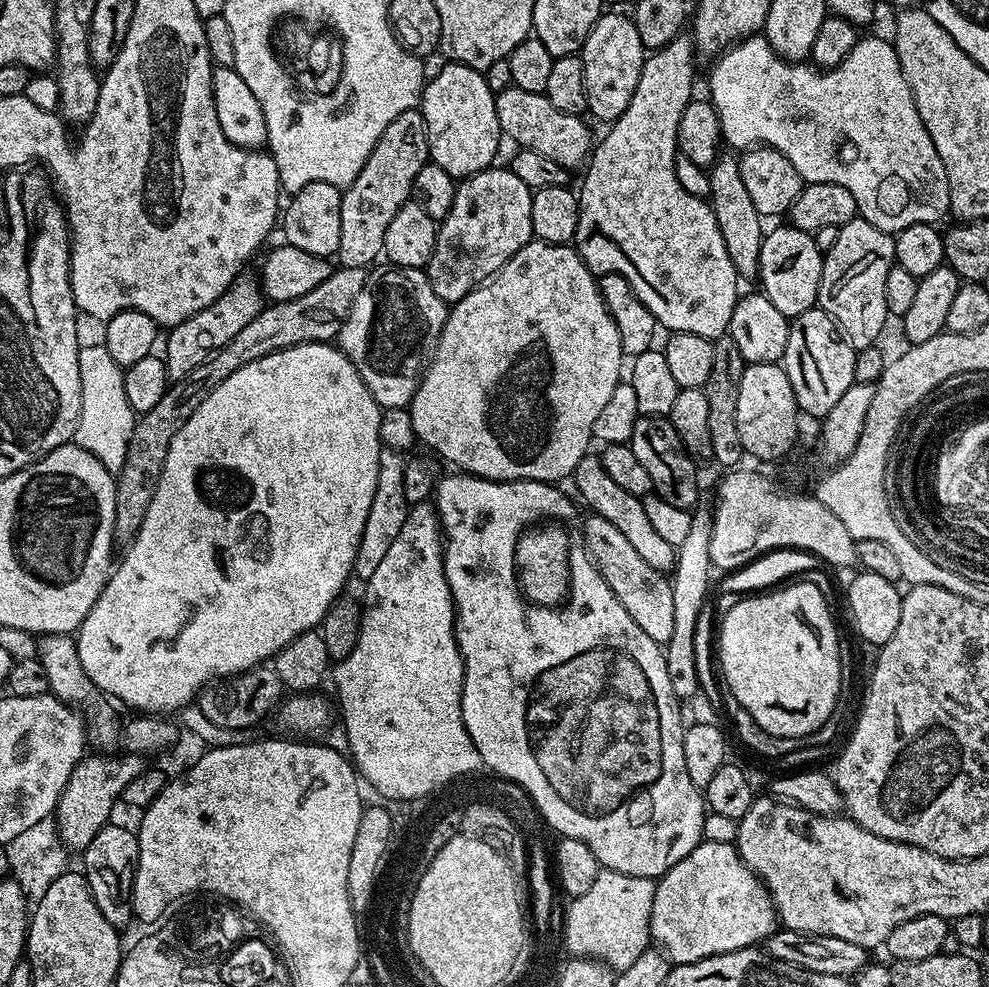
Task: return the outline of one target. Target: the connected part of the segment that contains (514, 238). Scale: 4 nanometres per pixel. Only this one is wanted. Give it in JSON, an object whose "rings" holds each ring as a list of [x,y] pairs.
{"rings":[[[499,166],[485,168],[484,171],[467,177],[457,187],[454,206],[448,217],[439,225],[434,254],[426,269],[434,294],[438,294],[438,298],[444,301],[445,305],[457,304],[484,281],[491,280],[506,261],[514,258],[514,254],[518,254],[522,246],[533,240],[532,194],[533,189],[529,188],[526,182],[522,182],[518,174],[514,174],[507,167]]]}

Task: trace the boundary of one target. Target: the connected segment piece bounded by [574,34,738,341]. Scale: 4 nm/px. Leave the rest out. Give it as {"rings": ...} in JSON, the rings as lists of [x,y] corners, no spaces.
{"rings":[[[681,34],[645,59],[630,106],[626,106],[618,119],[611,121],[609,128],[612,129],[591,153],[584,185],[578,188],[580,217],[574,247],[585,266],[597,277],[617,272],[626,278],[646,310],[654,314],[661,329],[689,332],[715,341],[716,337],[727,333],[738,299],[738,277],[730,262],[730,254],[726,254],[726,242],[712,213],[711,203],[682,190],[673,167],[678,155],[676,131],[686,106],[694,99],[692,54],[693,41]]]}

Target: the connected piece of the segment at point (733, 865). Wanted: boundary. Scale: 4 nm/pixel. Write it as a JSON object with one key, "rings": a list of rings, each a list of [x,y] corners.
{"rings":[[[704,840],[696,845],[696,849],[691,854],[686,858],[682,858],[670,871],[665,872],[663,876],[659,877],[655,881],[655,886],[656,893],[652,895],[652,917],[650,918],[648,927],[651,937],[655,941],[657,939],[662,944],[660,946],[673,965],[698,962],[702,958],[710,958],[711,956],[723,956],[725,952],[735,951],[738,948],[750,947],[764,942],[777,931],[775,928],[776,924],[778,928],[778,909],[766,887],[765,881],[744,863],[744,859],[741,858],[735,843],[723,844],[722,842]]]}

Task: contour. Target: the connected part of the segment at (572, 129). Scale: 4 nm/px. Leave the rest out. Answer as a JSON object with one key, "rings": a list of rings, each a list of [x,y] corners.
{"rings":[[[515,86],[497,91],[495,98],[501,133],[507,139],[509,136],[516,146],[545,156],[547,160],[558,162],[569,170],[575,170],[580,163],[583,165],[589,159],[588,128],[581,117],[562,114],[548,101],[547,96]]]}

